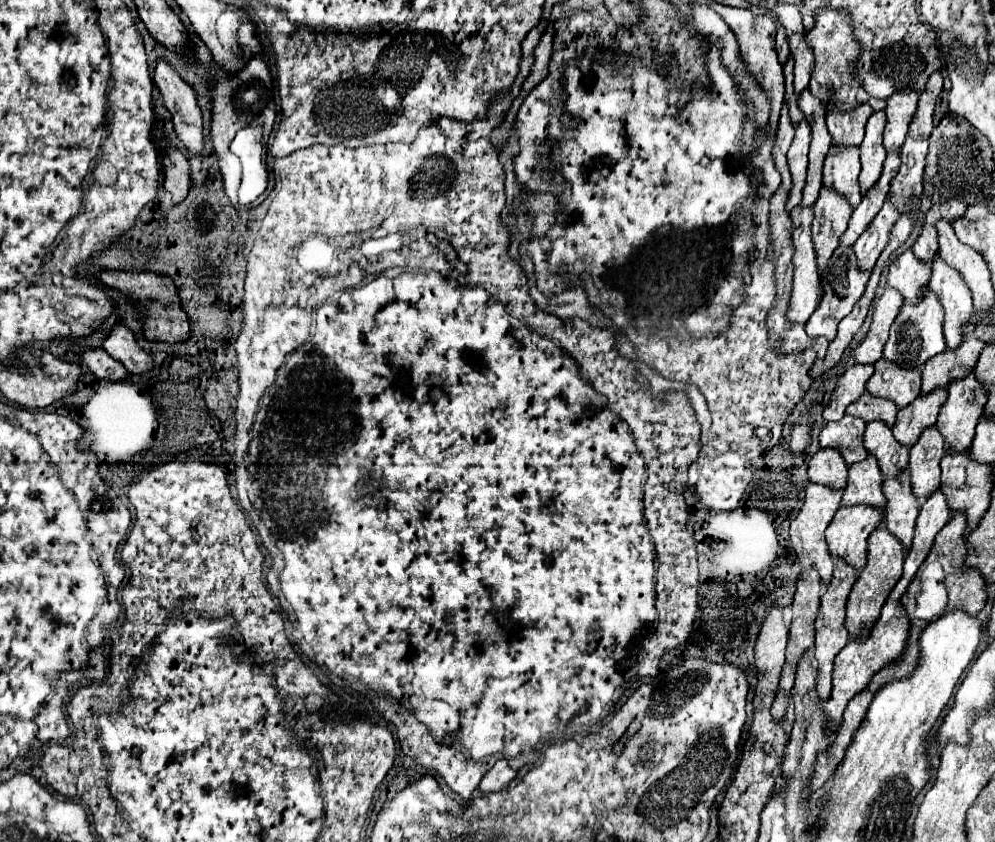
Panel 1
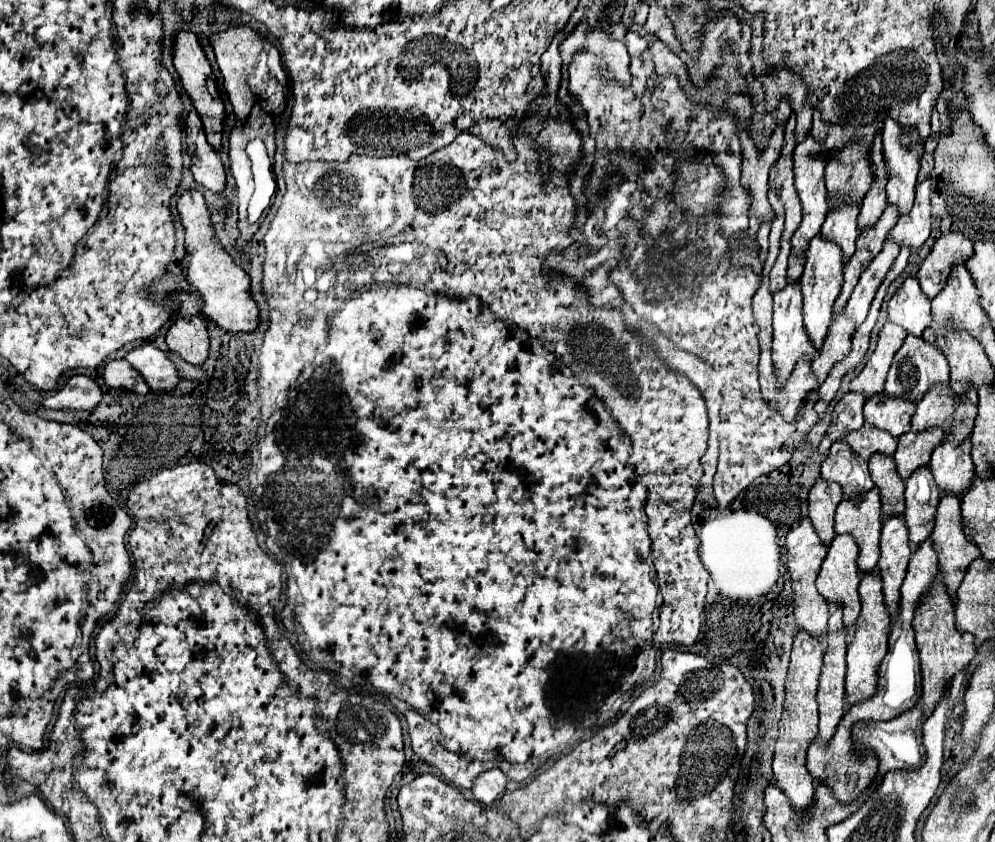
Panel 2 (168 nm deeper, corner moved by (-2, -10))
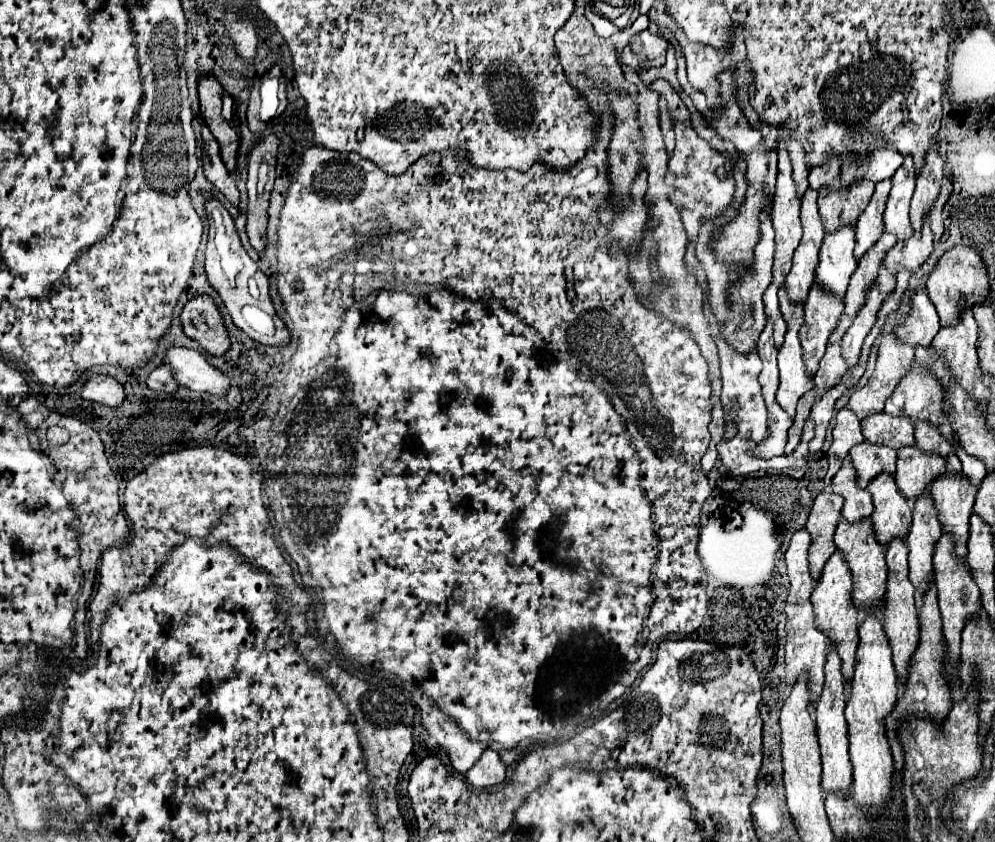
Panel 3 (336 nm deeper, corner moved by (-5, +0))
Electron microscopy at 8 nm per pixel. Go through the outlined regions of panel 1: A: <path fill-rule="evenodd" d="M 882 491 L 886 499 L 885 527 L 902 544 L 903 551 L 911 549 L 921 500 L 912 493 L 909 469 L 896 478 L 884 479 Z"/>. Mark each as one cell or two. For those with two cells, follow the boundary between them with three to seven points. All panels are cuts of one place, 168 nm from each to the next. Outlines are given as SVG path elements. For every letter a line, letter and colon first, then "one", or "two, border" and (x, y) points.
A: one

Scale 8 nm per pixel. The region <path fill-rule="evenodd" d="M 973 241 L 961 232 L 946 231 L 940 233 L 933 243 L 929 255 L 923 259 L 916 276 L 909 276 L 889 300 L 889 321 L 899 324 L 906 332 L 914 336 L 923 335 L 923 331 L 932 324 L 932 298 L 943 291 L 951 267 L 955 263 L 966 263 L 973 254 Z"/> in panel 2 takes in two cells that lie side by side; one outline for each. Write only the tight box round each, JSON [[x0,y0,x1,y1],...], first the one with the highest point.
[[916,232,973,299],[888,276,932,336]]

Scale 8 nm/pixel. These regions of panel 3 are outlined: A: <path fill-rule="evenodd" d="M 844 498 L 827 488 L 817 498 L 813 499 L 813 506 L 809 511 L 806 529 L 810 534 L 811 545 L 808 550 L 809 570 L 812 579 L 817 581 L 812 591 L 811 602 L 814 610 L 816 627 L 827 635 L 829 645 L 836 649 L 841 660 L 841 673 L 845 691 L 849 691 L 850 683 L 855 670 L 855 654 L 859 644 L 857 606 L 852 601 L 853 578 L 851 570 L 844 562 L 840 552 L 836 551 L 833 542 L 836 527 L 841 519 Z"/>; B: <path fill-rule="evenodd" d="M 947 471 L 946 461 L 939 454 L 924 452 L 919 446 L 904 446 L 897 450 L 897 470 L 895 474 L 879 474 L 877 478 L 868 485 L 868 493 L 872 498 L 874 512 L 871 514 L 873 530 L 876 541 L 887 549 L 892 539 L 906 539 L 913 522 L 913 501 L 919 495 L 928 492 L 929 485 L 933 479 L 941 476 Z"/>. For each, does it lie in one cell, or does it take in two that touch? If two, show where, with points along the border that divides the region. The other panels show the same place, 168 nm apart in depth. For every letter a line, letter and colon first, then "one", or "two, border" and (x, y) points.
A: two, border (836, 551), (823, 565), (819, 581)
B: two, border (893, 475), (893, 481), (897, 490), (911, 502)

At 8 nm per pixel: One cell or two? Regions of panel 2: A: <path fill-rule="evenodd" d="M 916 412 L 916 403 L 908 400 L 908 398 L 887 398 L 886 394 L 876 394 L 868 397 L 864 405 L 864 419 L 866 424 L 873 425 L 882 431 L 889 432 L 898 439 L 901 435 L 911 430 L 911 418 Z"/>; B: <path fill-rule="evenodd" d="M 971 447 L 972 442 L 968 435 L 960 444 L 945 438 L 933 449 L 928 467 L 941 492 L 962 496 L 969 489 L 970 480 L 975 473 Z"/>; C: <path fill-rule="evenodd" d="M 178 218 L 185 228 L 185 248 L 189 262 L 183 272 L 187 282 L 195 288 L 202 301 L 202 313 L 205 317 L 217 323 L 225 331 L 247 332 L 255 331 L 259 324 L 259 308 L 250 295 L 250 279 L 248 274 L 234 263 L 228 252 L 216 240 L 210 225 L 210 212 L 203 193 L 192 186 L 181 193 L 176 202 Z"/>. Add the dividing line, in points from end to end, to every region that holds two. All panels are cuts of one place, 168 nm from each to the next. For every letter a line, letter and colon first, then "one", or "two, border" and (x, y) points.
A: one
B: one
C: one

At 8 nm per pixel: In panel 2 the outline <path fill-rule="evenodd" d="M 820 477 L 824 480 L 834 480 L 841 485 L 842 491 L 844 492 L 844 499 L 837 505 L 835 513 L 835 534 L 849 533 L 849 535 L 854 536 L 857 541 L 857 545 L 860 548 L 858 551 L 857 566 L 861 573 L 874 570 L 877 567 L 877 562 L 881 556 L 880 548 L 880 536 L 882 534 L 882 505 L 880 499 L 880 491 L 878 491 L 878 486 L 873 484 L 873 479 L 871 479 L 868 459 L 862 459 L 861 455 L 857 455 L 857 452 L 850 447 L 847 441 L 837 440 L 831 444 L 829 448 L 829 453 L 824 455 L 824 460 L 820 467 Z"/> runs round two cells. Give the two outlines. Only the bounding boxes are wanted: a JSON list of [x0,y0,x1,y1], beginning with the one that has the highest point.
[[820,439,874,498],[834,485,882,573]]

